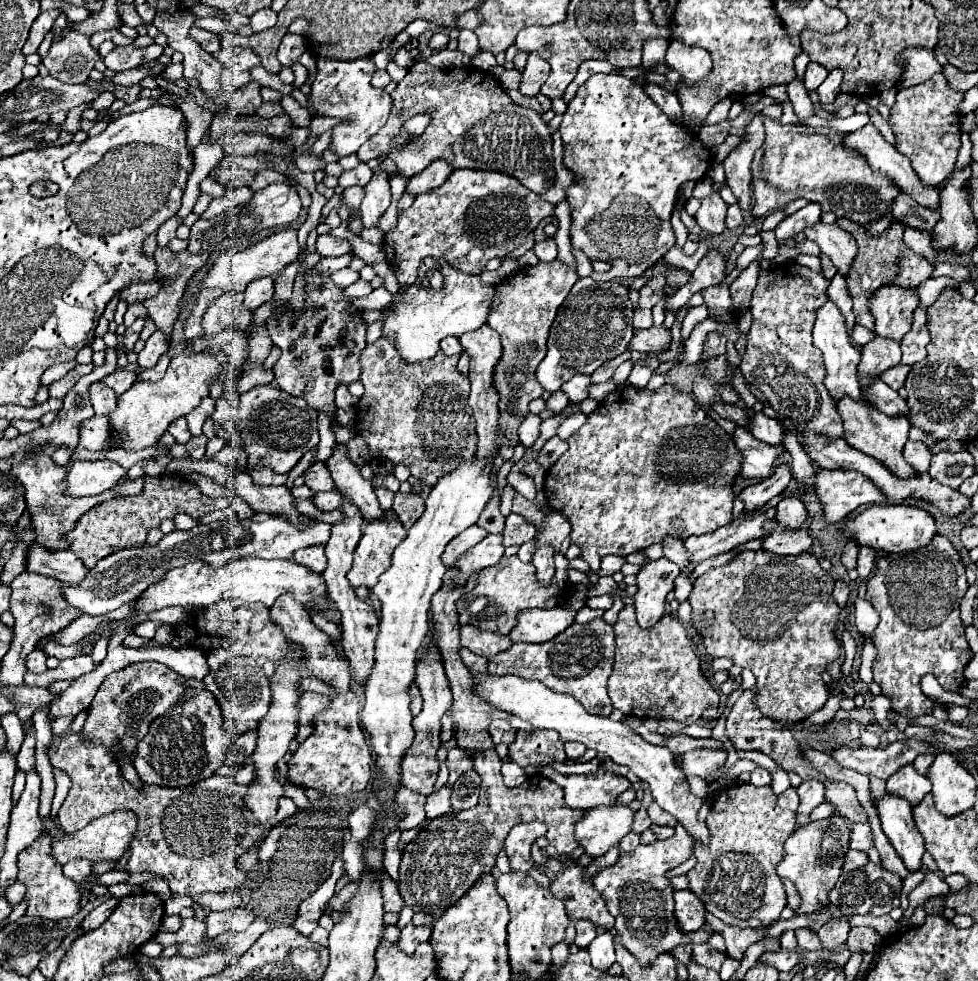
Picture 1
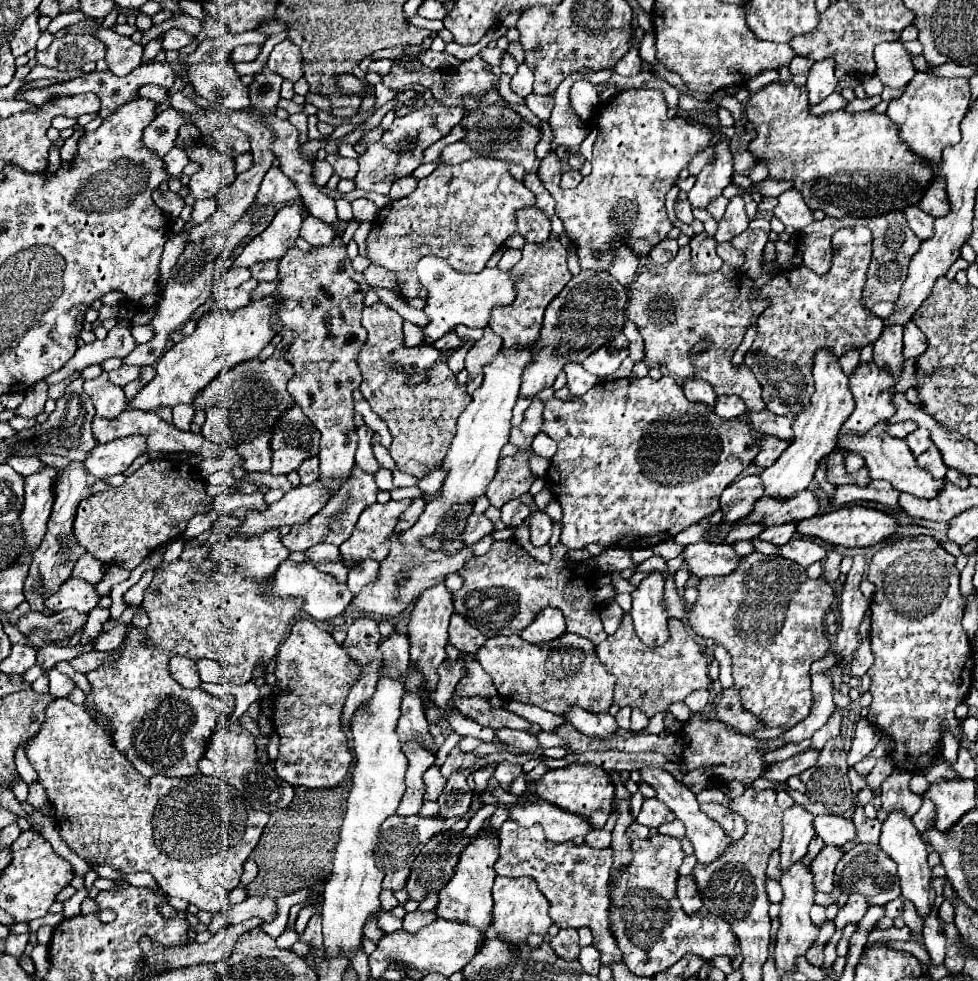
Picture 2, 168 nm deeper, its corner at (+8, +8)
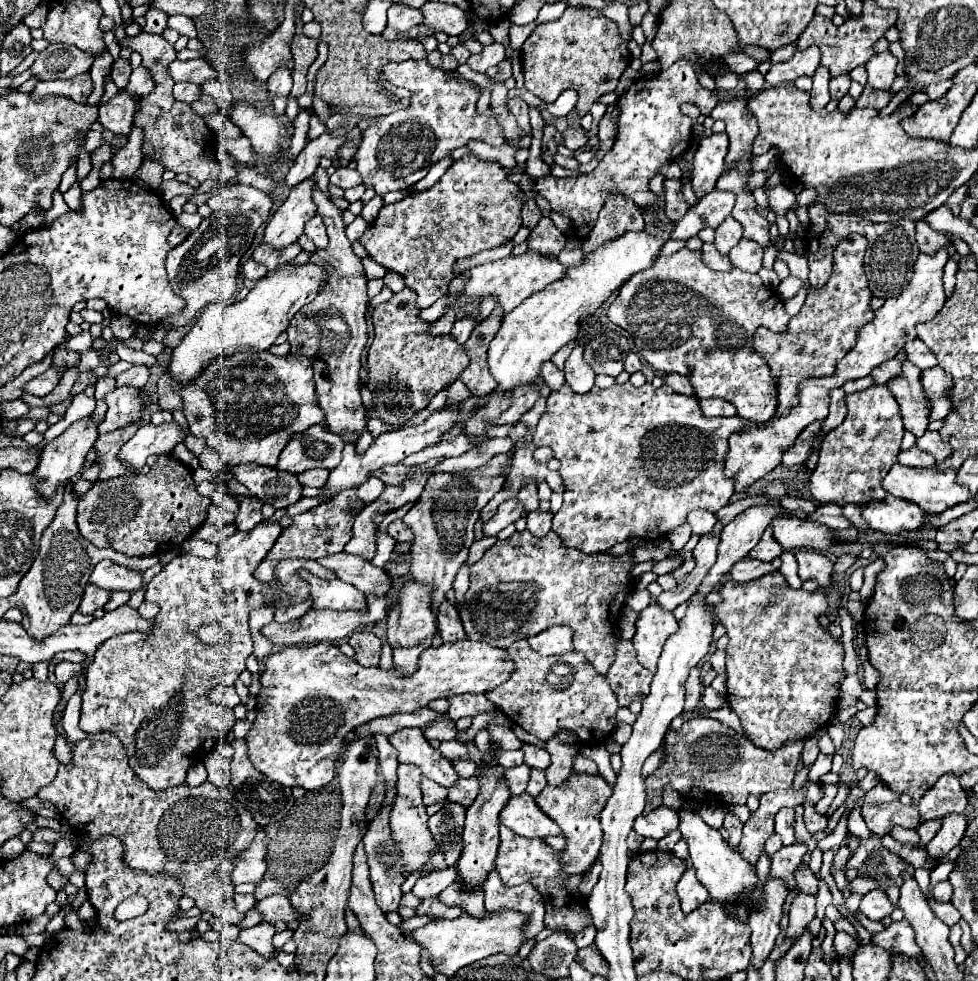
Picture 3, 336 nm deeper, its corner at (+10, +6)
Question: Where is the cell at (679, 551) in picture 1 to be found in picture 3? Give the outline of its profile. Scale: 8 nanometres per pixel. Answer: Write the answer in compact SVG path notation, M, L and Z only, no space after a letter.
M746 556L746 558L742 558L740 562L736 562L730 568L726 578L734 580L734 582L748 582L748 580L764 576L764 574L768 574L772 570L776 570L772 564L766 564L766 562L760 562L760 560L754 560L754 558Z

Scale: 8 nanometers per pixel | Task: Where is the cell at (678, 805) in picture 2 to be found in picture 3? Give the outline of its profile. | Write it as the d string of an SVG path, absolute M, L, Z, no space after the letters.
M678 810L678 818L680 818L678 828L680 828L684 840L688 842L690 858L692 858L694 868L696 868L696 876L708 888L710 898L716 902L734 902L734 900L740 900L744 890L748 890L750 892L750 904L756 906L760 902L760 888L762 888L758 884L756 870L736 850L730 848L730 844L722 838L720 830L708 826L696 812Z

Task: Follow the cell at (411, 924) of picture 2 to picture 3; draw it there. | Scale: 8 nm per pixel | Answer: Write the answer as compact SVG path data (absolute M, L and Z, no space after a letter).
M426 898L416 908L416 916L430 916L430 918L458 918L464 910L458 906L446 906L436 898Z

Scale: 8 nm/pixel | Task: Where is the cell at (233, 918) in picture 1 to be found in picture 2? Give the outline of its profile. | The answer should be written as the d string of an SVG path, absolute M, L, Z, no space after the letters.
M250 896L244 902L230 906L228 910L230 924L240 924L248 918L262 918L266 922L272 922L276 918L276 900L262 898L262 896Z

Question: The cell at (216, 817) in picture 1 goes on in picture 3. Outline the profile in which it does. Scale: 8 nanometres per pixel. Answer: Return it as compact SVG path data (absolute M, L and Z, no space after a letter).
M112 732L88 734L70 748L70 764L60 764L56 778L38 790L38 798L54 804L58 808L60 820L70 824L74 834L86 834L92 840L104 838L108 834L116 836L124 846L124 864L132 870L142 870L146 874L170 874L180 880L182 894L194 898L196 906L204 912L212 912L214 924L239 924L244 919L234 908L234 884L230 880L234 870L234 860L244 852L258 832L258 824L248 810L234 808L234 794L230 790L220 790L212 782L204 782L196 788L182 784L172 786L162 792L148 788L128 766L128 756L124 744Z

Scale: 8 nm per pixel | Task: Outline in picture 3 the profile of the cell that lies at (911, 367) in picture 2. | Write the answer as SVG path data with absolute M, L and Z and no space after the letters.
M938 366L922 370L920 384L924 388L924 396L930 404L930 420L942 420L950 412L946 390L952 388L952 378Z

